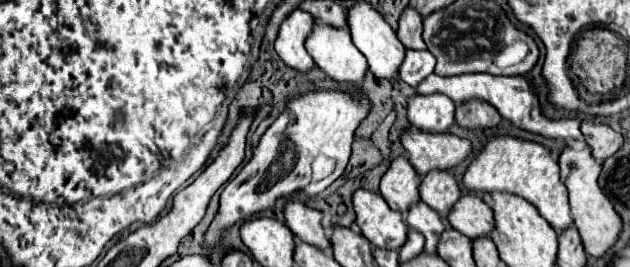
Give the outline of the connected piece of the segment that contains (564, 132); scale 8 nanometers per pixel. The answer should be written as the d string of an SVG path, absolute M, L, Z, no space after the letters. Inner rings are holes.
M431 73L427 79L423 79L417 85L417 93L419 95L431 95L431 93L443 93L449 99L453 99L455 103L467 103L471 99L483 99L489 105L493 105L503 119L511 121L515 127L541 135L541 137L549 137L549 139L563 139L563 141L573 141L573 139L583 139L581 133L581 121L579 119L557 119L551 121L547 117L541 115L541 107L537 101L537 95L533 91L533 87L523 79L523 77L495 77L495 75L487 75L487 73L463 73L463 75L455 75L455 77L441 77L437 73Z

